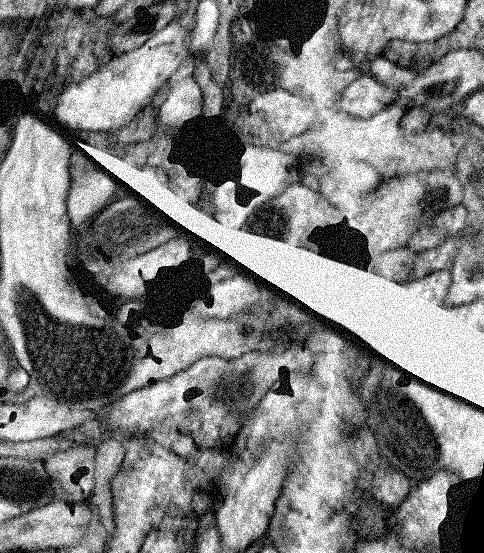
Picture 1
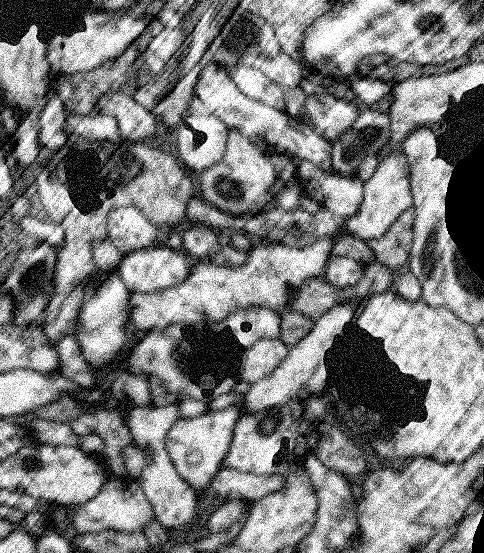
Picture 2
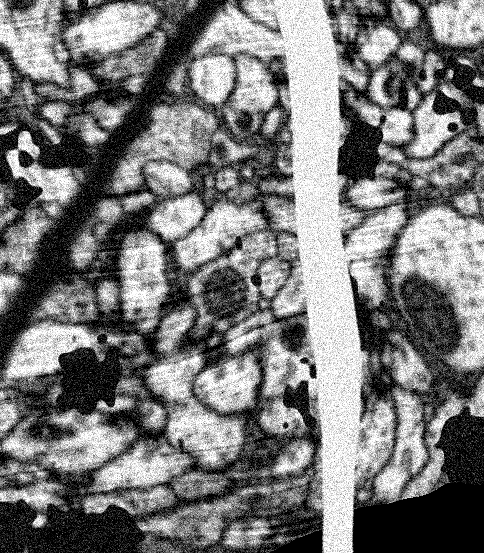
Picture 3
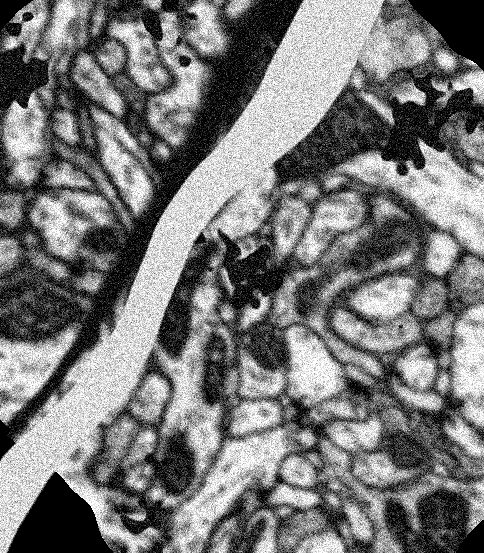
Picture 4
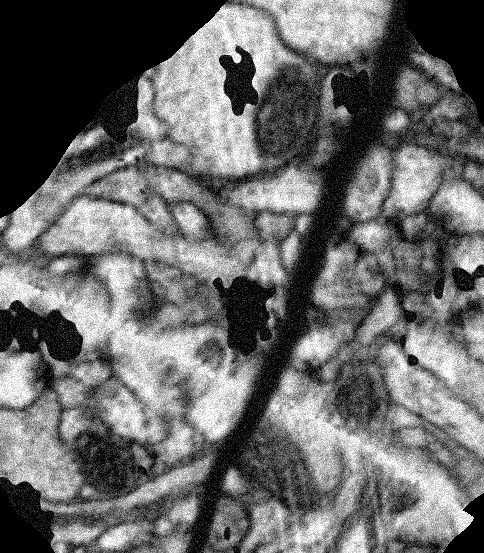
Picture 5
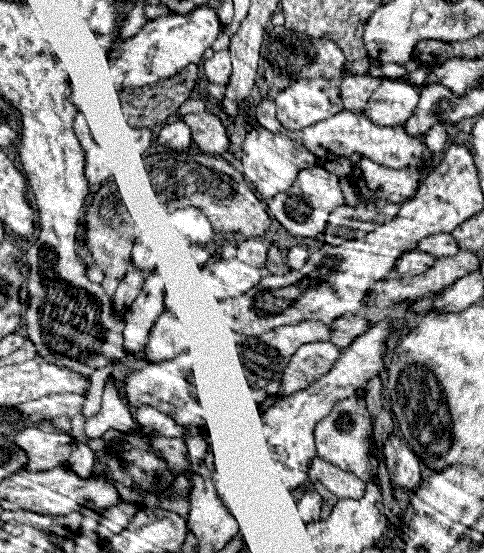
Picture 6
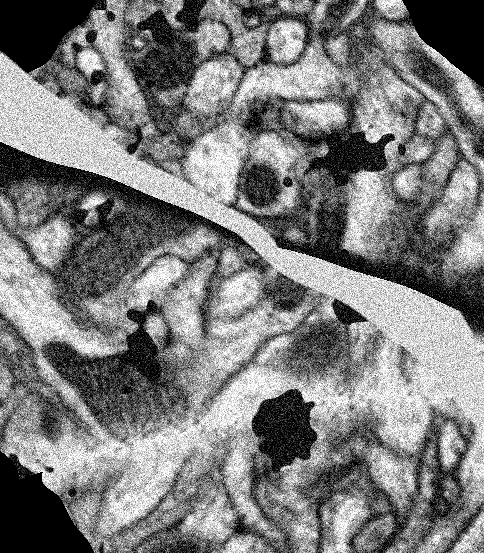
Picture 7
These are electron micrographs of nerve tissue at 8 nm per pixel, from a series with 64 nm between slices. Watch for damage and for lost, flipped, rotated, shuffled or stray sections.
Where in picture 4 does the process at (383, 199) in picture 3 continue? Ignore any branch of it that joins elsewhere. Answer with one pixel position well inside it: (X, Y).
(151, 396)

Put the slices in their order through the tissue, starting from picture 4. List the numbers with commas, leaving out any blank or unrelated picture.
4, 1, 7, 6, 5, 2, 3

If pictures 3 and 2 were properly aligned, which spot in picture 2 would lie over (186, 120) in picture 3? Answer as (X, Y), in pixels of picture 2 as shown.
(163, 174)

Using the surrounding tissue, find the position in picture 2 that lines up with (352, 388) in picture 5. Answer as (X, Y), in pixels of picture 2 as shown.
(45, 304)

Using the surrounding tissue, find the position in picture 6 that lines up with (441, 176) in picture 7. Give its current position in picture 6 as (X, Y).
(449, 276)

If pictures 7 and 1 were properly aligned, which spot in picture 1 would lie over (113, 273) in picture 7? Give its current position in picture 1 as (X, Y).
(122, 245)

